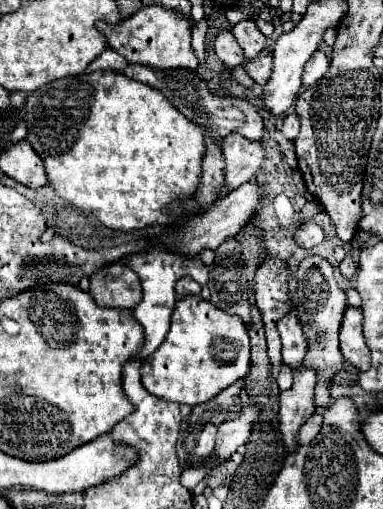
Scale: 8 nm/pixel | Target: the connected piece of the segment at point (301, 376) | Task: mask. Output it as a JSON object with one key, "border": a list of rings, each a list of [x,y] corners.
{"border":[[[294,368],[292,388],[280,392],[280,430],[290,452],[296,450],[296,434],[300,426],[316,412],[314,390],[318,384],[318,372],[314,368]]]}

